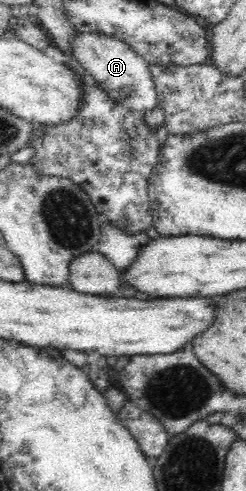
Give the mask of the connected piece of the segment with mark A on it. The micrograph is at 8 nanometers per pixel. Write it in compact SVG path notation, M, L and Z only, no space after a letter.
M76 30L74 40L70 40L70 43L77 61L103 88L111 102L124 106L128 111L136 111L140 115L158 106L158 94L148 63L136 54L129 44L107 34L90 34L79 30Z

